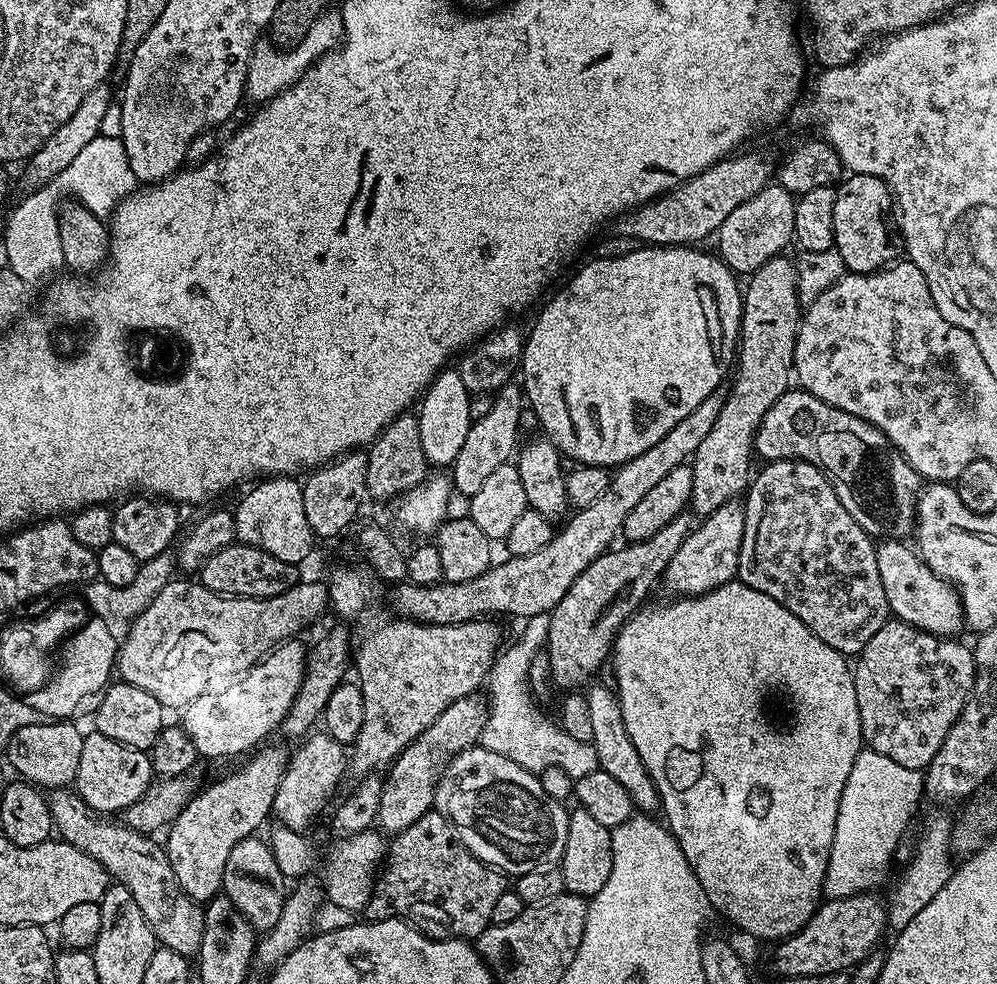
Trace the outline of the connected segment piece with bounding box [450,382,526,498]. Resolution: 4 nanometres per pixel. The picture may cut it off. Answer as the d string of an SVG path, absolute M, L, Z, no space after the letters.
M519 383L504 385L498 395L491 401L488 412L473 419L470 434L466 434L466 442L462 450L458 450L458 458L450 461L451 486L464 498L478 494L478 489L486 482L486 477L498 466L509 463L517 451L516 439L520 436L520 411L526 408L526 397Z

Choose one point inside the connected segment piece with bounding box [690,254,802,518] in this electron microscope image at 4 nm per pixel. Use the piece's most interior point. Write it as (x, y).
(771, 309)

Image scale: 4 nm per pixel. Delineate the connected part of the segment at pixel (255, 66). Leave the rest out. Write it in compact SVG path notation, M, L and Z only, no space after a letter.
M329 10L321 13L319 17L309 26L305 34L299 41L291 47L280 47L273 43L271 39L261 38L257 40L252 47L252 57L248 63L248 73L246 74L246 86L244 87L244 100L250 102L253 100L253 105L259 106L272 97L278 95L282 90L286 90L293 84L302 73L310 67L315 60L322 58L327 52L340 47L344 38L344 13L340 10Z

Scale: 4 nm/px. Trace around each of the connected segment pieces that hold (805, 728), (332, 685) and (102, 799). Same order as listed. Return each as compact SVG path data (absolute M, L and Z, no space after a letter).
M723 584L700 596L672 598L669 601L669 604L649 603L641 607L616 633L610 668L612 664L612 672L616 675L614 691L620 701L624 729L658 790L666 827L680 843L680 849L686 854L686 862L694 870L709 905L715 911L717 908L742 931L760 940L779 942L800 932L802 926L810 922L822 900L826 866L830 862L830 846L834 842L834 826L838 822L838 802L864 738L860 729L858 698L854 694L853 669L843 652L826 646L826 642L822 642L822 638L794 618L786 606L745 584Z
M344 628L330 629L313 648L307 649L304 657L304 681L294 698L294 706L290 706L290 710L286 714L282 732L288 736L304 738L321 723L330 694L334 694L334 690L339 684L345 683L347 676L344 675L347 672L349 675L353 660L354 640L348 637L348 632Z
M95 730L85 735L74 790L98 814L123 813L125 808L134 806L134 802L146 794L153 779L152 758L145 749L114 742L114 738L106 738L106 734Z

